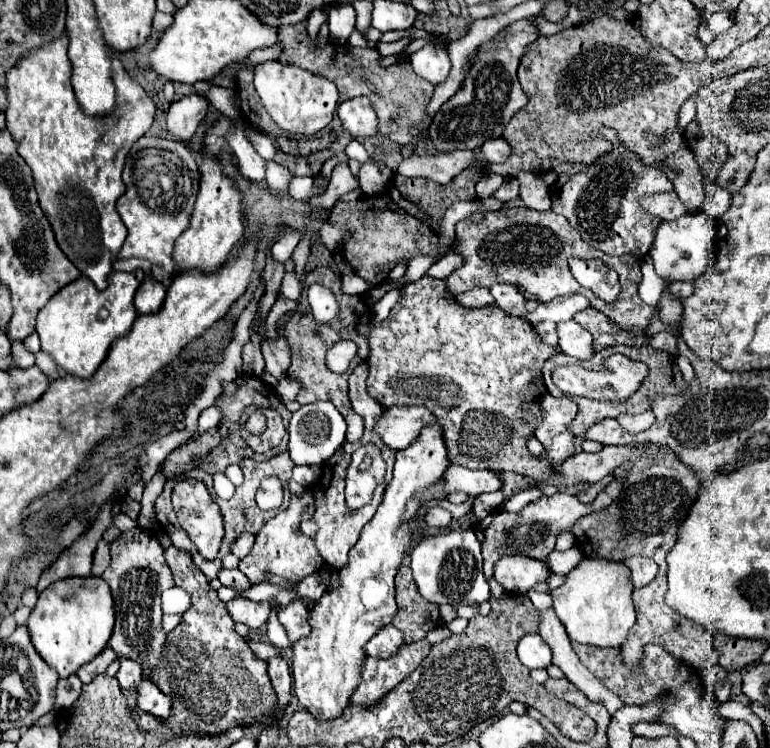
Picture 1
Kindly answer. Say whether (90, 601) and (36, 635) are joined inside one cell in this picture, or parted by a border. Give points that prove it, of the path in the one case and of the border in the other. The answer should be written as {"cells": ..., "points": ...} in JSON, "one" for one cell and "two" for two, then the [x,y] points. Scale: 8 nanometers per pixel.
{"cells":"one","points":[[67,621]]}

